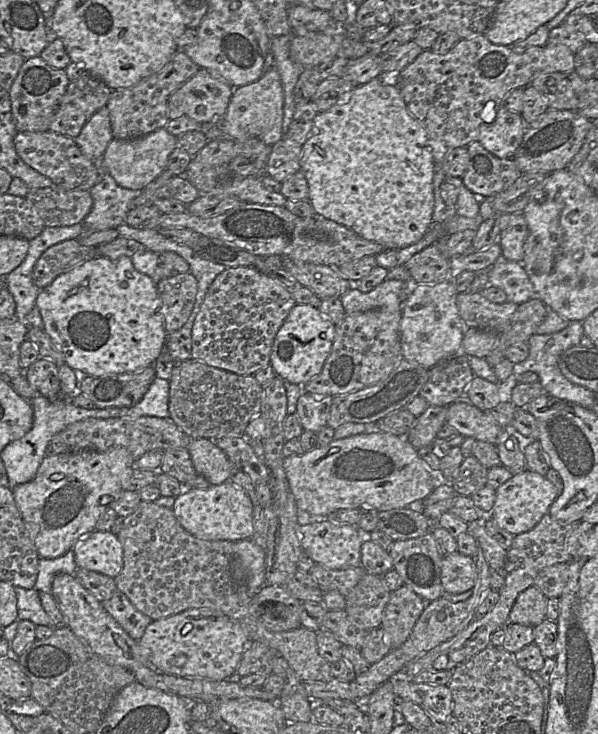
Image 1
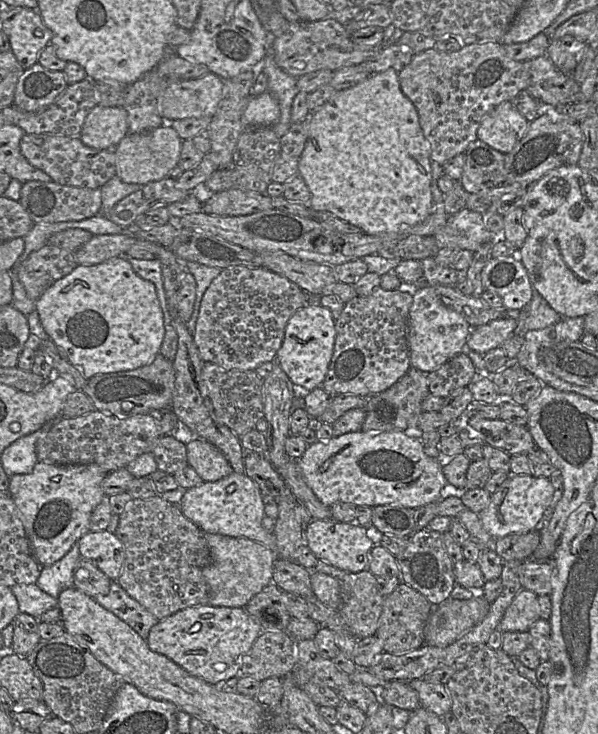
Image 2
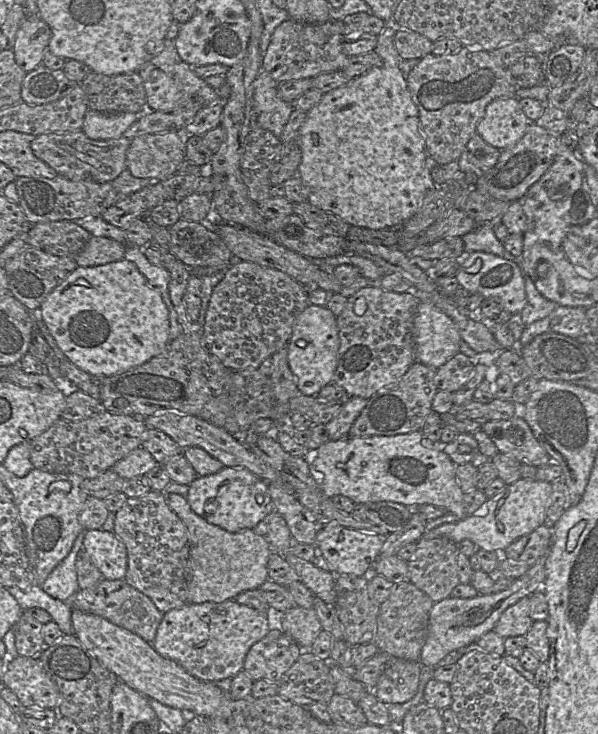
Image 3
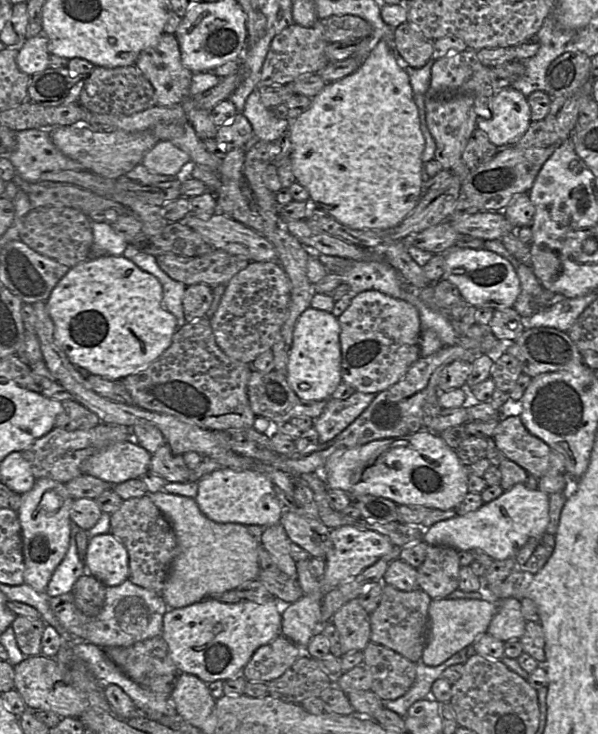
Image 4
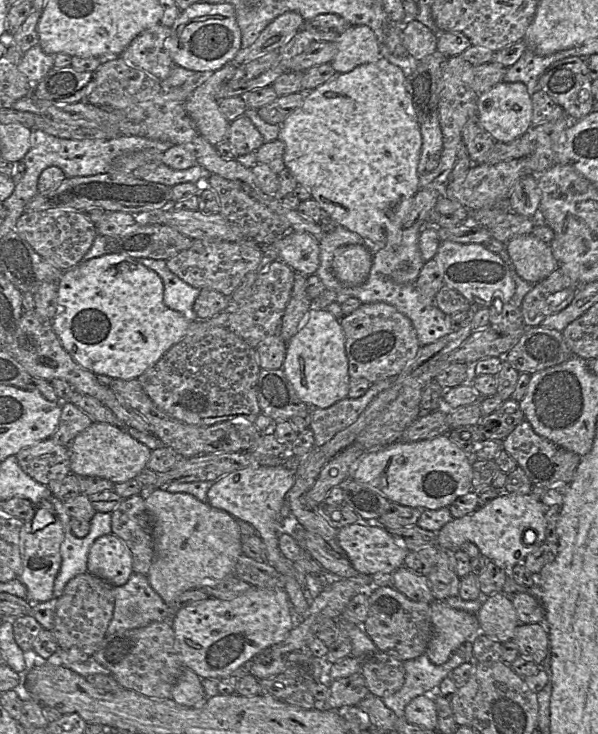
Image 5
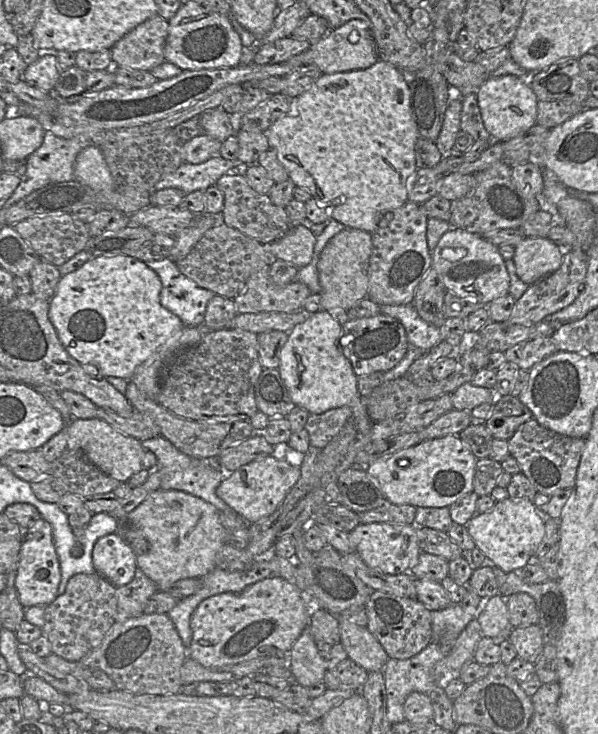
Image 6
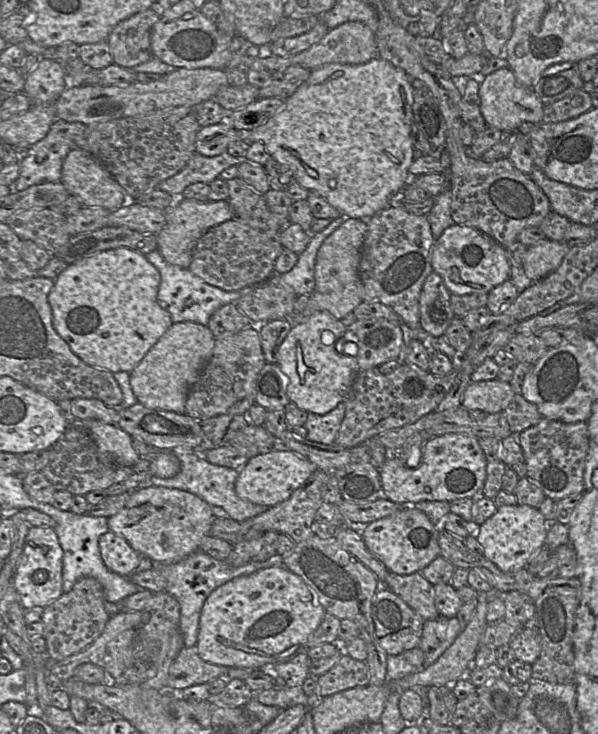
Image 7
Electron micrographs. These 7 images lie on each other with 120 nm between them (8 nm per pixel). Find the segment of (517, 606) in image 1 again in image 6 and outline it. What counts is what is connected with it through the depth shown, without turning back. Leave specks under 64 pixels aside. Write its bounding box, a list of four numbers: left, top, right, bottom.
[477,596,514,639]

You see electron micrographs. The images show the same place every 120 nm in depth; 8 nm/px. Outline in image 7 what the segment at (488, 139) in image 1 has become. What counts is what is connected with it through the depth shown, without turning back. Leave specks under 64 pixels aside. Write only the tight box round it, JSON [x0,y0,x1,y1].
[471,67,544,133]

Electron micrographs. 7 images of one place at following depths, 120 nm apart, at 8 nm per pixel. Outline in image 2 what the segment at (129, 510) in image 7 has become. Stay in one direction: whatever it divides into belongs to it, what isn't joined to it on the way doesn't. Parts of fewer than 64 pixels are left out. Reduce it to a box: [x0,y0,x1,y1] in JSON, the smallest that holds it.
[203,533,276,608]

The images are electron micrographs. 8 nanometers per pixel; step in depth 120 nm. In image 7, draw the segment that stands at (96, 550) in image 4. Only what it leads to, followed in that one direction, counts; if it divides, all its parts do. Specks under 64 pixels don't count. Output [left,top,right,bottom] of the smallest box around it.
[99,531,141,577]

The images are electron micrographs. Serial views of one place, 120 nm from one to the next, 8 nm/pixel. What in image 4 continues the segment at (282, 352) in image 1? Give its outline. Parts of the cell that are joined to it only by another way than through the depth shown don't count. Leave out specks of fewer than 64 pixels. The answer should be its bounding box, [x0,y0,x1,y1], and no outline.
[286,308,342,400]

